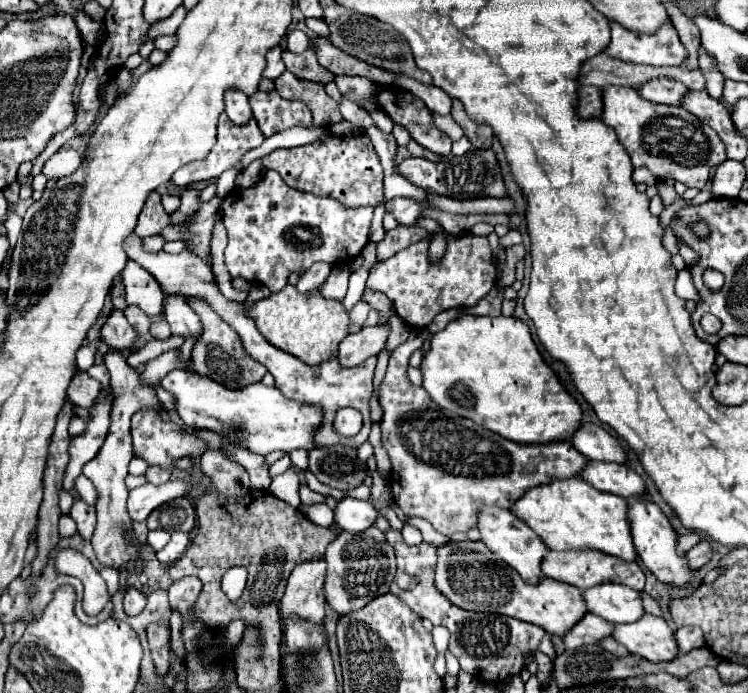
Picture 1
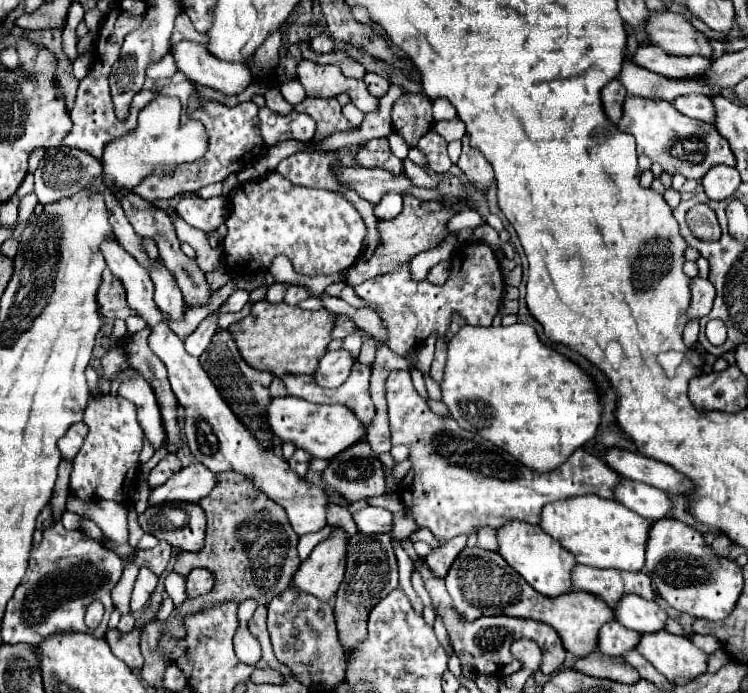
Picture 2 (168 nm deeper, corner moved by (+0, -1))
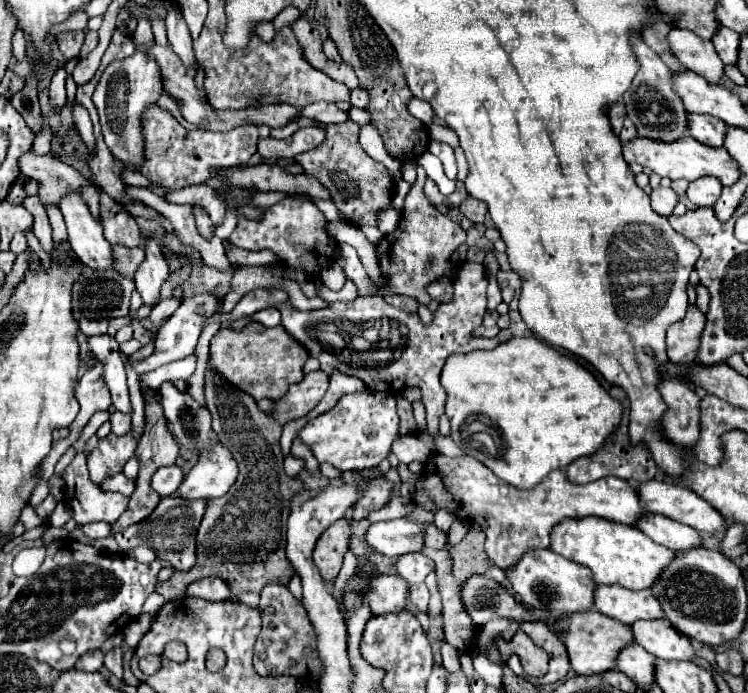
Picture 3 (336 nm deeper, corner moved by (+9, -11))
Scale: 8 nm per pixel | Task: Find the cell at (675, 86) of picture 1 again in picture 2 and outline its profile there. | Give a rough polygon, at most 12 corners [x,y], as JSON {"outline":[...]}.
{"outline":[[707,95],[675,99],[675,109],[713,125],[715,109]]}

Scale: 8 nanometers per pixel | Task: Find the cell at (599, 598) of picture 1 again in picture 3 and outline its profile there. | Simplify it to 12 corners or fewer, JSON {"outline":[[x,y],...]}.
{"outline":[[638,619],[630,631],[660,659],[690,661],[688,637],[668,619]]}

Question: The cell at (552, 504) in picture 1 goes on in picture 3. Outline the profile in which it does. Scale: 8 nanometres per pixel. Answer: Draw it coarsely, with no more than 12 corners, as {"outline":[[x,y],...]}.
{"outline":[[564,519],[550,551],[648,589],[674,551],[632,525]]}

